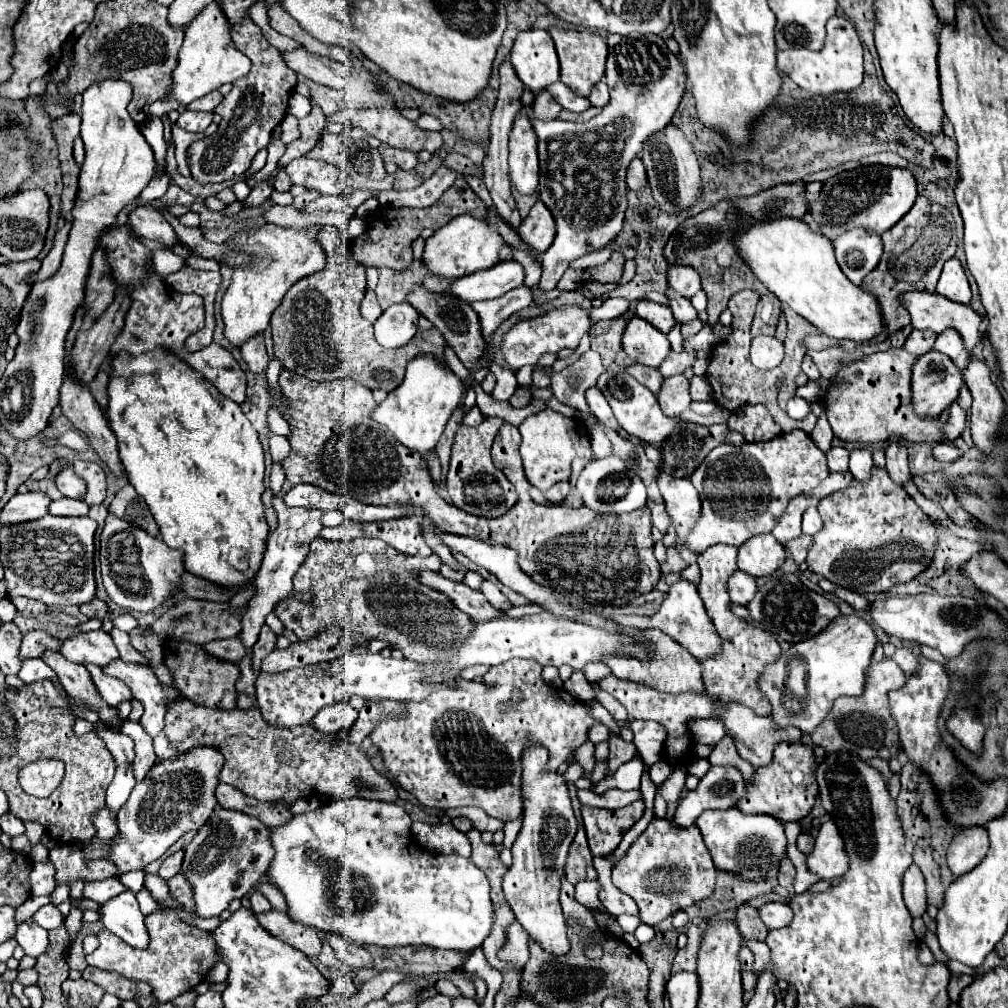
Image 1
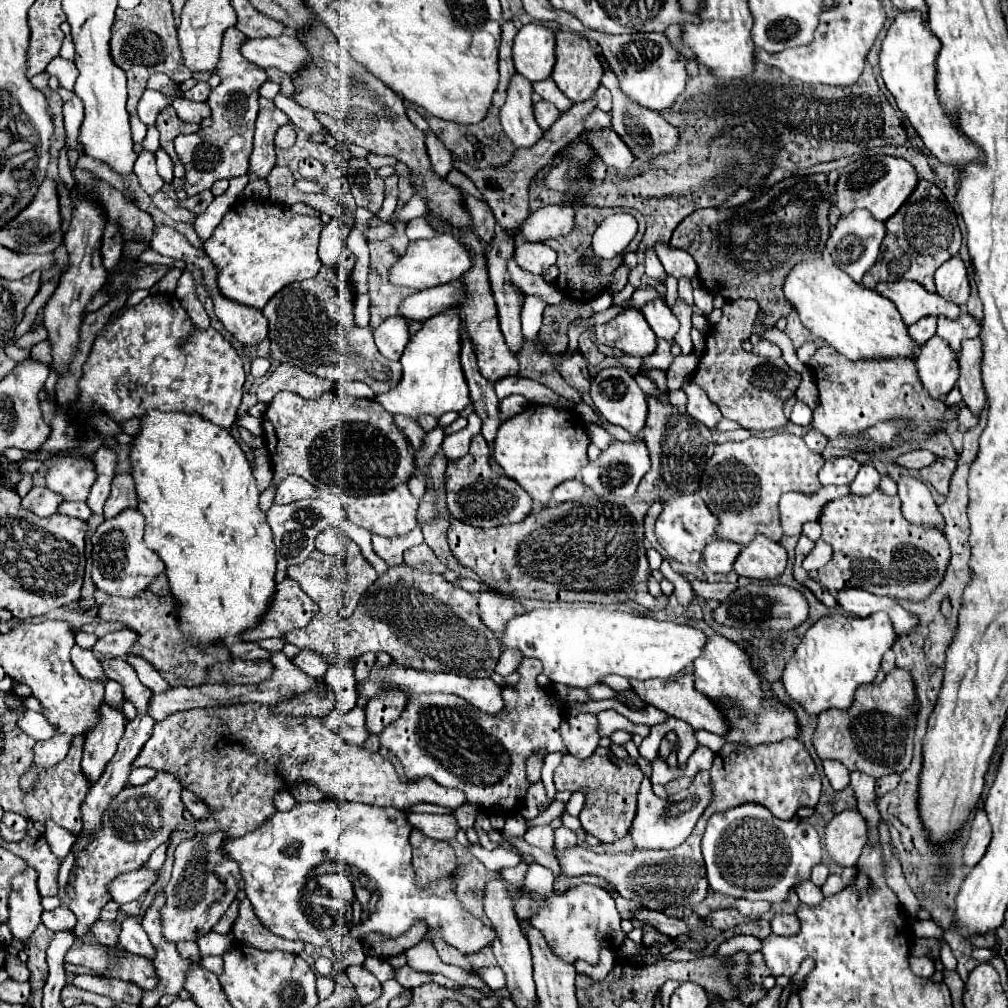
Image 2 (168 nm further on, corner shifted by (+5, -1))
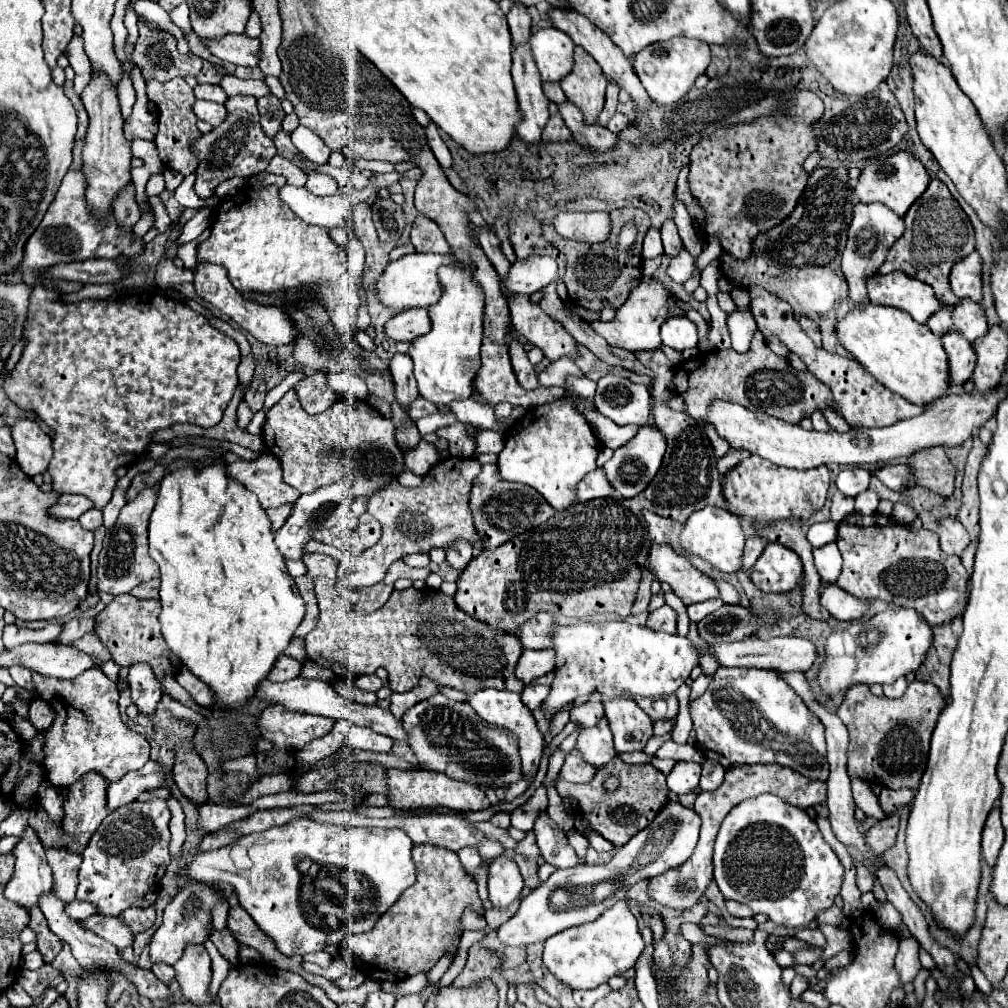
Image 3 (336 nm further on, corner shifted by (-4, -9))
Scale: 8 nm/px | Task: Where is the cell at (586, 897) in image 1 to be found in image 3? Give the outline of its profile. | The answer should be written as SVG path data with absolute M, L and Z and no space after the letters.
M617 902L595 922L549 936L545 940L543 962L549 968L549 972L565 986L577 990L589 990L597 988L599 984L605 984L611 976L629 970L641 956L643 948L645 942L639 934L635 916L631 914L627 902Z

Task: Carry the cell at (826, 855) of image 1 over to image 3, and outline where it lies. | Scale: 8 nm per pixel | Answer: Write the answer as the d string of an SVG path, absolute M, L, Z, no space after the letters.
M895 812L891 816L887 816L885 820L877 822L869 832L867 832L867 844L871 846L871 850L881 856L885 850L889 850L895 840L897 840L897 832L899 832L899 822L901 816Z

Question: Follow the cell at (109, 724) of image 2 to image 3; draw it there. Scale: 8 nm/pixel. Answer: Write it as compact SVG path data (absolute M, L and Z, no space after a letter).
M87 774L83 782L75 782L75 786L63 790L63 830L73 838L73 842L67 846L69 852L81 854L101 820L109 814L105 788L107 782L103 782L103 778Z

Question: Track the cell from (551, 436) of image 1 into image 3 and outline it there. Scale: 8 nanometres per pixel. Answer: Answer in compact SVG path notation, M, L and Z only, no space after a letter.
M567 396L557 398L555 402L531 408L519 422L515 422L505 434L505 448L499 454L499 472L511 482L521 482L533 486L555 510L565 510L577 502L577 484L585 478L587 472L595 470L595 460L601 450L601 442L593 432L593 426L577 410L575 402Z

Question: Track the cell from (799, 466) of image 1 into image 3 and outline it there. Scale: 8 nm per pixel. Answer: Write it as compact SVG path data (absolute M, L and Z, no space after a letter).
M751 454L747 460L743 460L731 474L727 474L723 482L723 494L727 498L727 510L735 512L743 520L743 528L747 532L753 532L755 520L761 522L775 522L781 518L803 518L809 520L809 516L823 508L829 488L829 470L827 466L819 466L807 472L775 466L773 462L759 458L757 454Z

